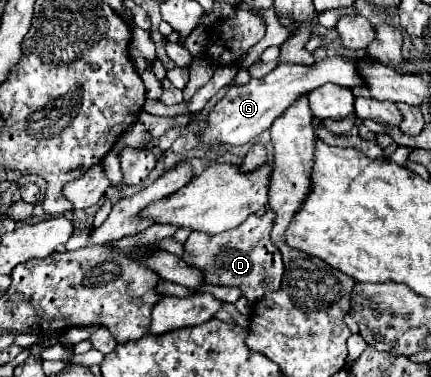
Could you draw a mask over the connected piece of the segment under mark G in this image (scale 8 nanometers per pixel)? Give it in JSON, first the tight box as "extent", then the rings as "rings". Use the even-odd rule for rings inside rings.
{"extent":[202,54,372,146],"rings":[[[370,54],[364,56],[326,56],[322,62],[314,62],[312,66],[302,66],[302,64],[284,64],[280,62],[268,76],[260,80],[250,80],[248,84],[242,86],[232,86],[228,94],[214,106],[208,128],[202,134],[202,142],[206,146],[228,142],[232,146],[248,144],[252,138],[256,138],[260,132],[268,130],[272,122],[288,108],[296,98],[310,94],[312,90],[324,86],[324,84],[338,84],[344,88],[354,88],[354,86],[364,86],[364,80],[360,78],[360,72],[356,72],[356,62],[360,58],[372,58]]]}

